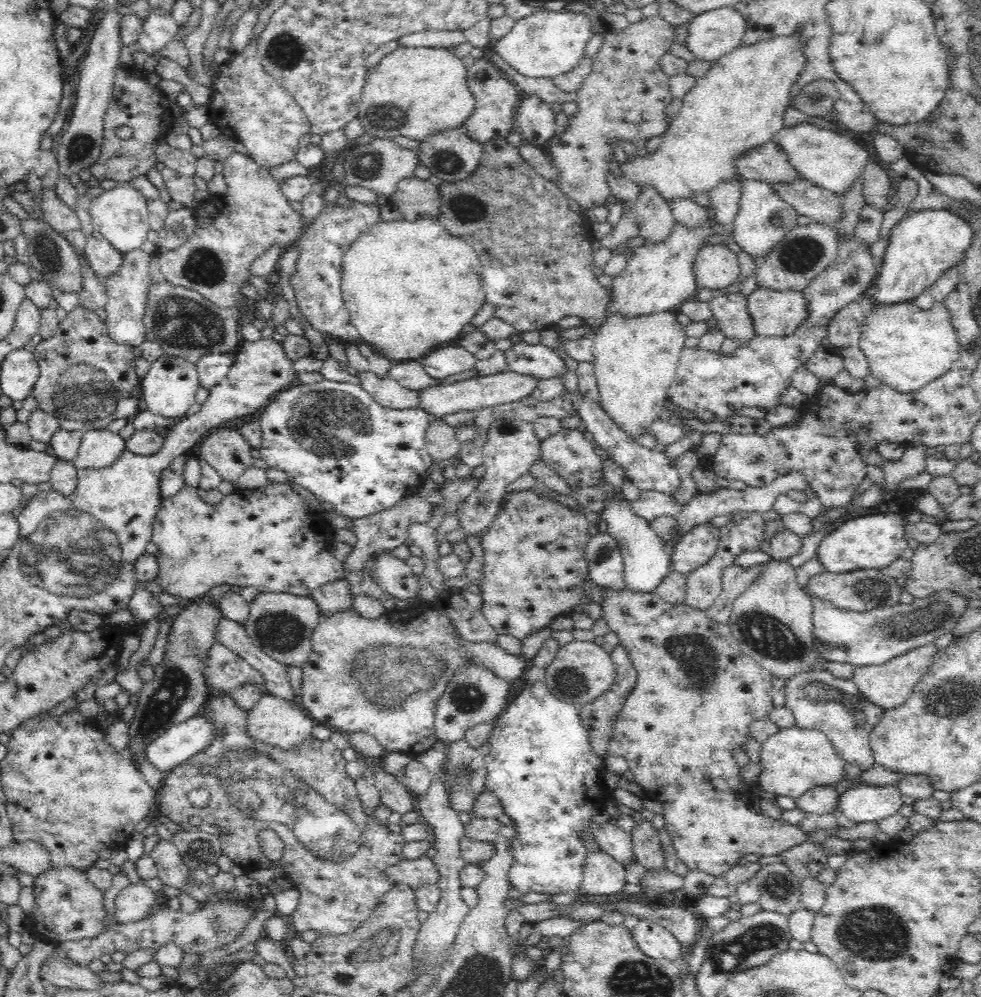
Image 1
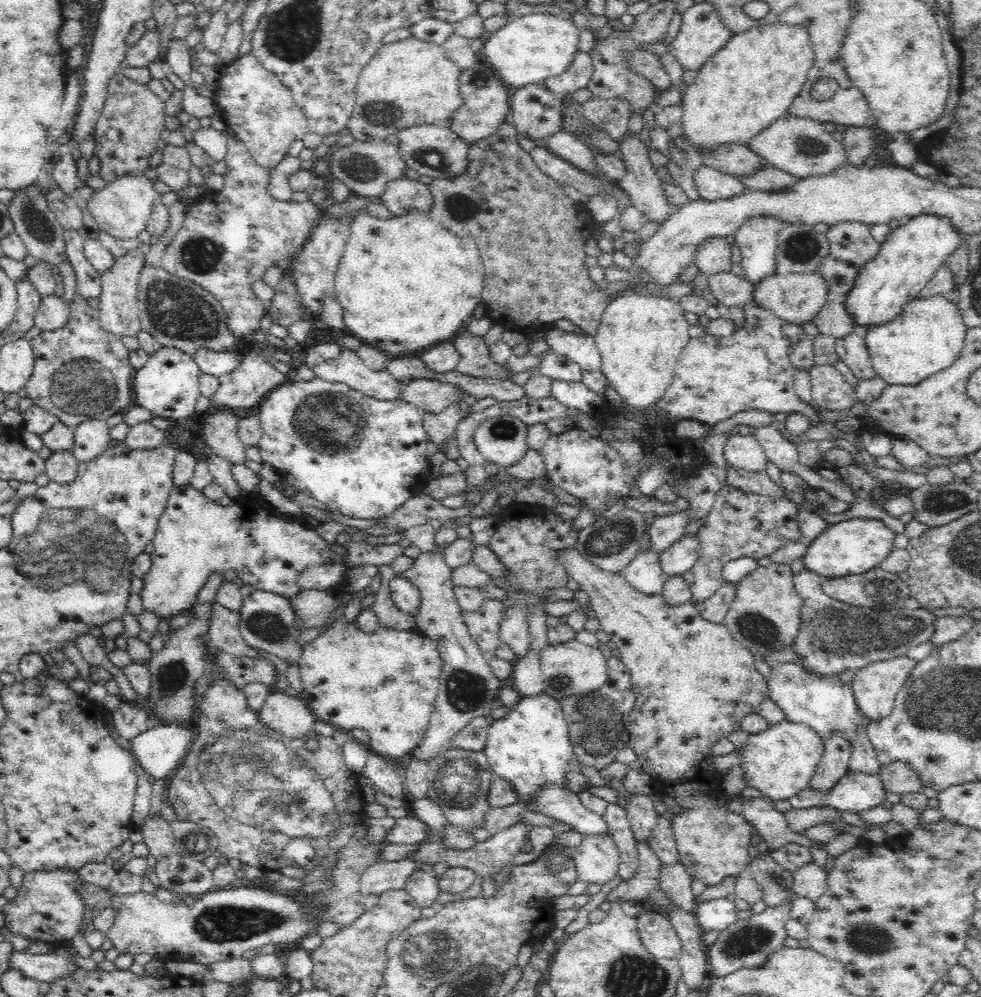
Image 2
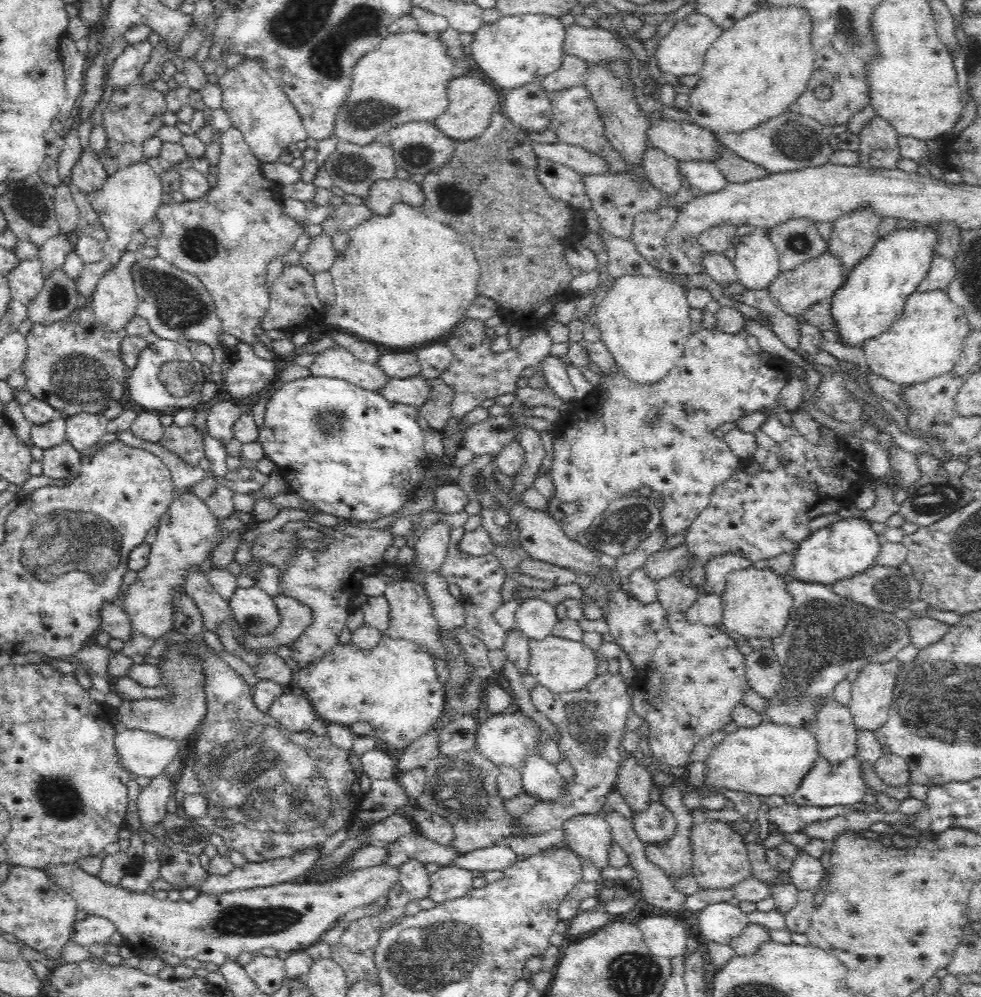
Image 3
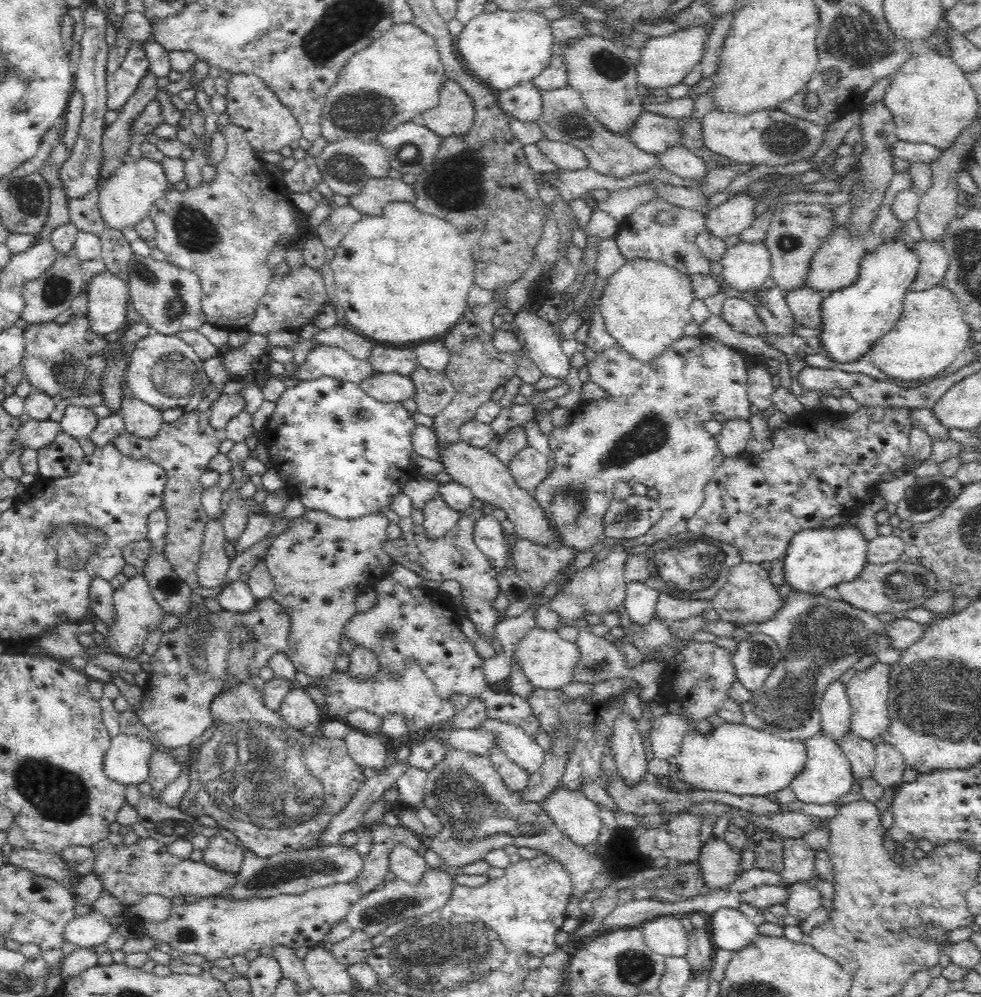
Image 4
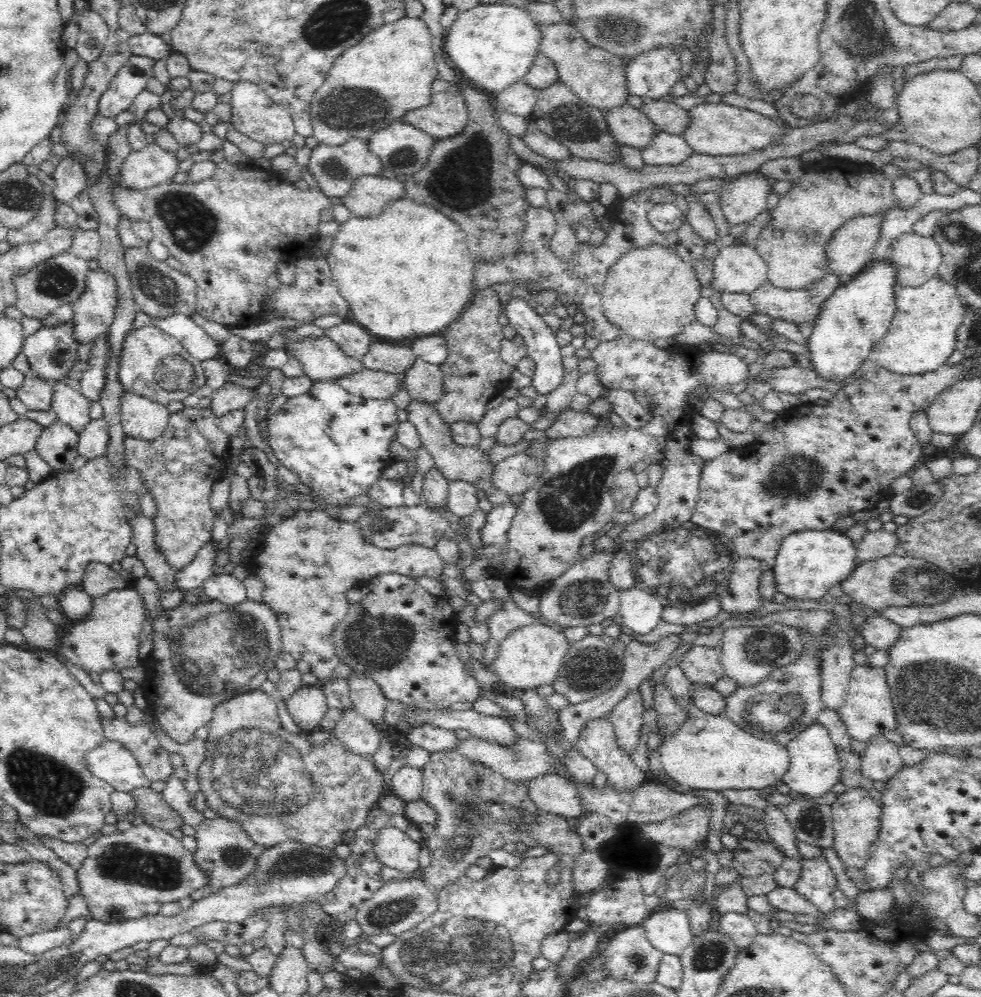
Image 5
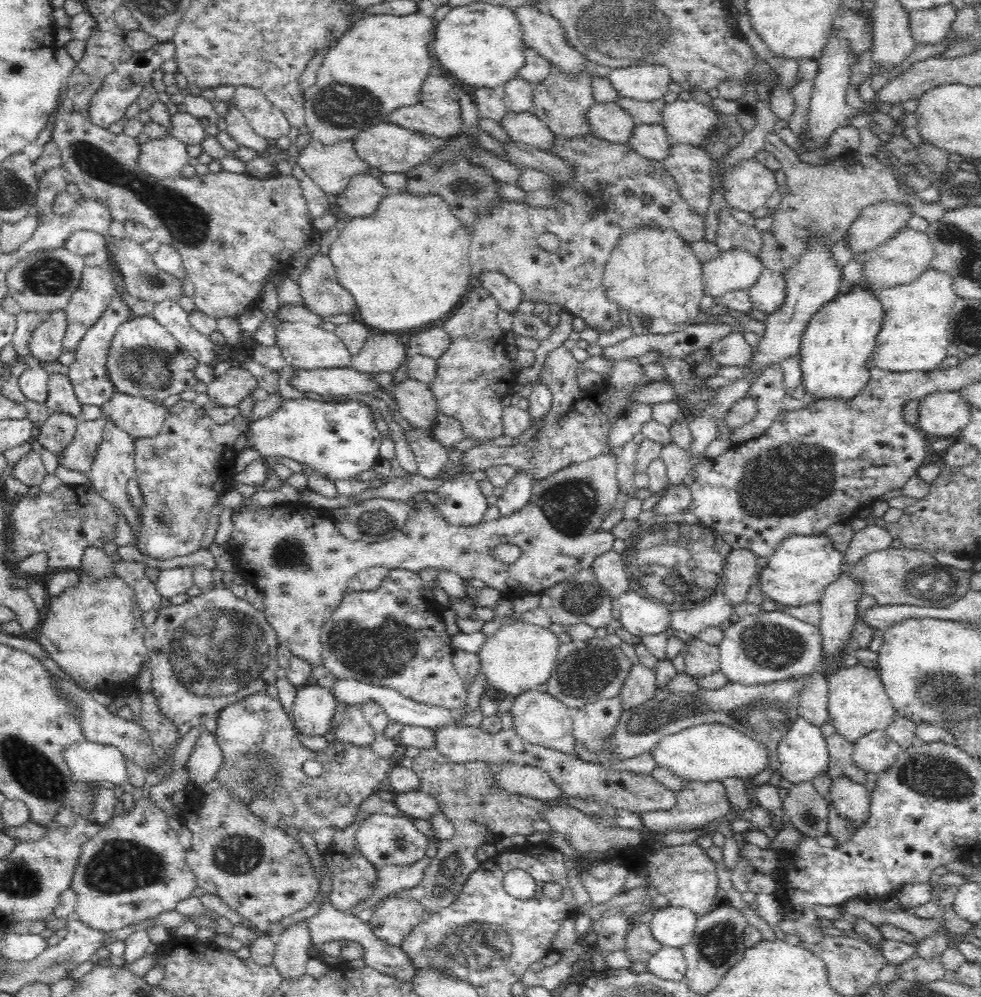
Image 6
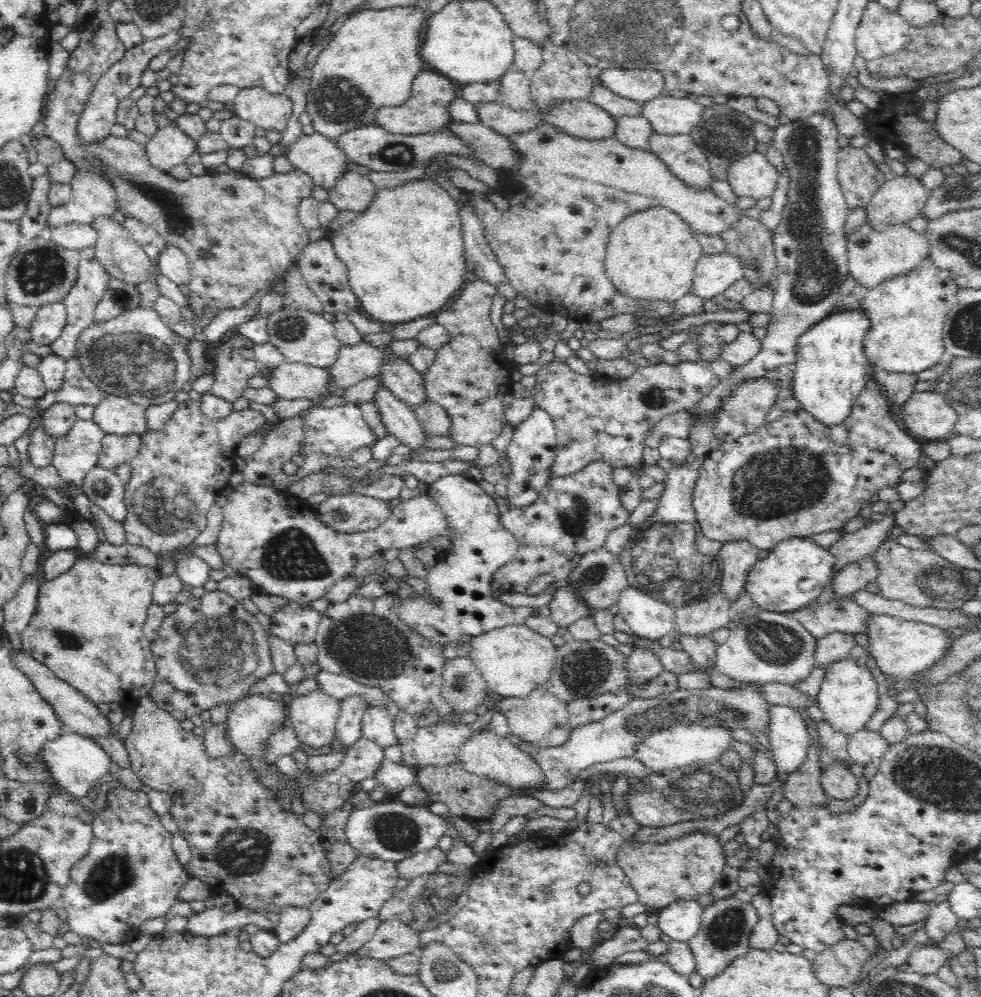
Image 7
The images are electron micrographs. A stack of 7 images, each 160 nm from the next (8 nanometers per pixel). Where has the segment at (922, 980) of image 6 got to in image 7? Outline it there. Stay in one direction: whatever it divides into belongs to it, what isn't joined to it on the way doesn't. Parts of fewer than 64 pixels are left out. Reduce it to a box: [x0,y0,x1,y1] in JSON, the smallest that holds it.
[897,944,946,975]

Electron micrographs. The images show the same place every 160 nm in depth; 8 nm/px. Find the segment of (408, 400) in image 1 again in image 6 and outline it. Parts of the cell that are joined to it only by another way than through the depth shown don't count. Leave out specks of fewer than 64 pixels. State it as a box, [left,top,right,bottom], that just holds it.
[275,321,352,371]

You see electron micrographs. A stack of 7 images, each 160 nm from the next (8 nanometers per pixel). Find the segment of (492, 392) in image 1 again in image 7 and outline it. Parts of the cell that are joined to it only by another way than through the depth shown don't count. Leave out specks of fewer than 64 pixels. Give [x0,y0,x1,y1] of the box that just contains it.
[267,362,332,400]

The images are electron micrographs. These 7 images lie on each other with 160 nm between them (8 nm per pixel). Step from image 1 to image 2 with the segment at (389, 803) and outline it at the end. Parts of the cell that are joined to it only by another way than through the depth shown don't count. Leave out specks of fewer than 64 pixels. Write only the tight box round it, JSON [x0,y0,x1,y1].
[363,753,406,800]

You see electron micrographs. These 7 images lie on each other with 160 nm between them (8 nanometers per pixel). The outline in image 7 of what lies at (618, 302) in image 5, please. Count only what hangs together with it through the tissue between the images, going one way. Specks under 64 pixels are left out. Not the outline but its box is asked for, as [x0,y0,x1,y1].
[604,206,704,303]

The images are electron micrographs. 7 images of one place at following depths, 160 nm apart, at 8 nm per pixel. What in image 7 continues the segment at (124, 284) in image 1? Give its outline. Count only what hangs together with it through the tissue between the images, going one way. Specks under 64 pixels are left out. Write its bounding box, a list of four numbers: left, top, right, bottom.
[51,258,111,360]

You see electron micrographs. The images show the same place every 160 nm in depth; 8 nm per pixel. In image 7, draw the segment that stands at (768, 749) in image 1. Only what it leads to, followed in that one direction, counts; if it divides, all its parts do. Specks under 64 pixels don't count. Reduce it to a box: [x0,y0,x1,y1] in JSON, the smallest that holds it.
[633,722,733,774]

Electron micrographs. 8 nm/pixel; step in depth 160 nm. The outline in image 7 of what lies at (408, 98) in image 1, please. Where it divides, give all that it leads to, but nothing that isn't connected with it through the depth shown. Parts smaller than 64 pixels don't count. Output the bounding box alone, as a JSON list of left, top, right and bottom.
[306,6,426,140]

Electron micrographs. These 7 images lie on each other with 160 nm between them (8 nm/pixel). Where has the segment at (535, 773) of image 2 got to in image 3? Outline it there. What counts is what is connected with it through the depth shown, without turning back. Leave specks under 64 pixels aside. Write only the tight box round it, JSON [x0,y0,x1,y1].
[476,711,542,773]

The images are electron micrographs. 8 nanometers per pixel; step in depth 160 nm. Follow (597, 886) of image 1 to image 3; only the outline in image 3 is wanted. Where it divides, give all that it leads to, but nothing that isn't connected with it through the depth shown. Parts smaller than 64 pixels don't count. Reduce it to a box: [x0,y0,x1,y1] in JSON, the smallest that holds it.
[562,814,613,871]

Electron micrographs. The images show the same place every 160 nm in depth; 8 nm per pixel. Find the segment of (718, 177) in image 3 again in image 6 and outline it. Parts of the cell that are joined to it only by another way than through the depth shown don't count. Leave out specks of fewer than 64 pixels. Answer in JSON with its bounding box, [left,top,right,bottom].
[628,124,670,162]

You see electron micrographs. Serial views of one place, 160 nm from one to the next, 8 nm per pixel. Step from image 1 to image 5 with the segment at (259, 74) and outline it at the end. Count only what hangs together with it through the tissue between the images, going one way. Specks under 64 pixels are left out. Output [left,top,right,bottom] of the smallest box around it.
[231,81,296,145]

